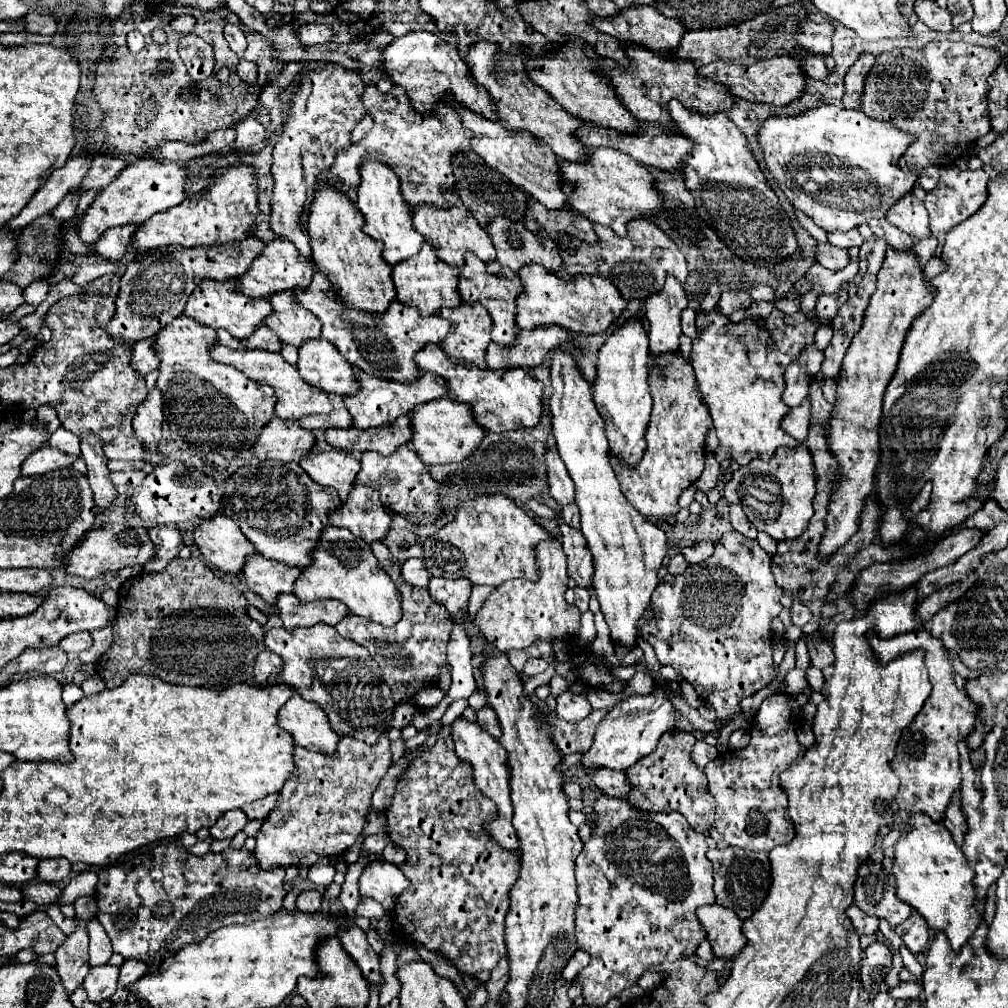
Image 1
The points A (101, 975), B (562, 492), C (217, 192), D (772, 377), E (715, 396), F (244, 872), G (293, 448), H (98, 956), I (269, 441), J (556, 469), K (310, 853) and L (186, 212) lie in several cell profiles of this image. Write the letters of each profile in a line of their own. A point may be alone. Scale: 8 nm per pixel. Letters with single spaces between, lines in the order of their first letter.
A
B J
C L
D E
F
G I
H
K

